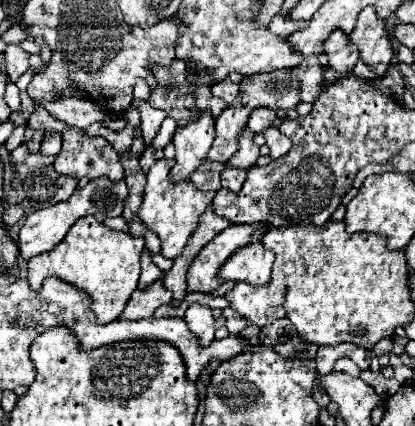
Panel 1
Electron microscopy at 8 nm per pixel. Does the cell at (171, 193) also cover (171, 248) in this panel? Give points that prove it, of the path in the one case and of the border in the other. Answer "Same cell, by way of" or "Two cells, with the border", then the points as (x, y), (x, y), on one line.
Same cell, by way of (164, 210), (176, 236), (167, 247)

